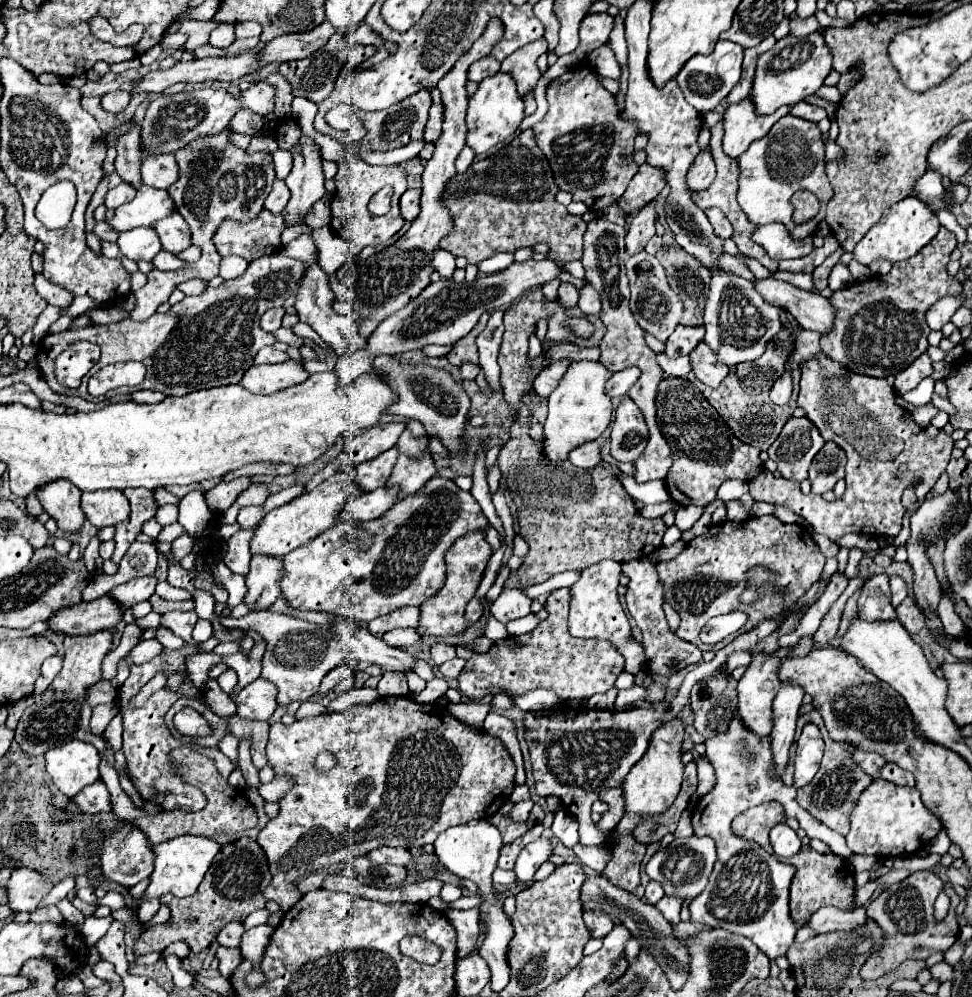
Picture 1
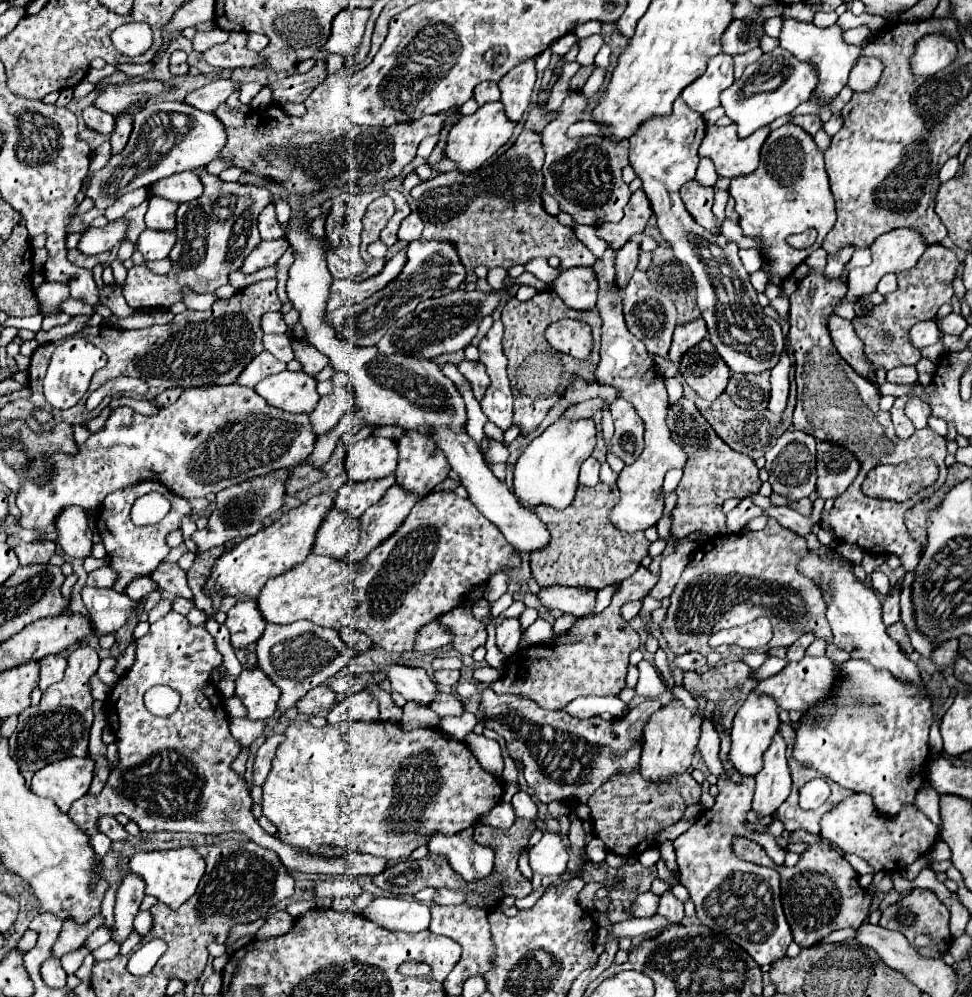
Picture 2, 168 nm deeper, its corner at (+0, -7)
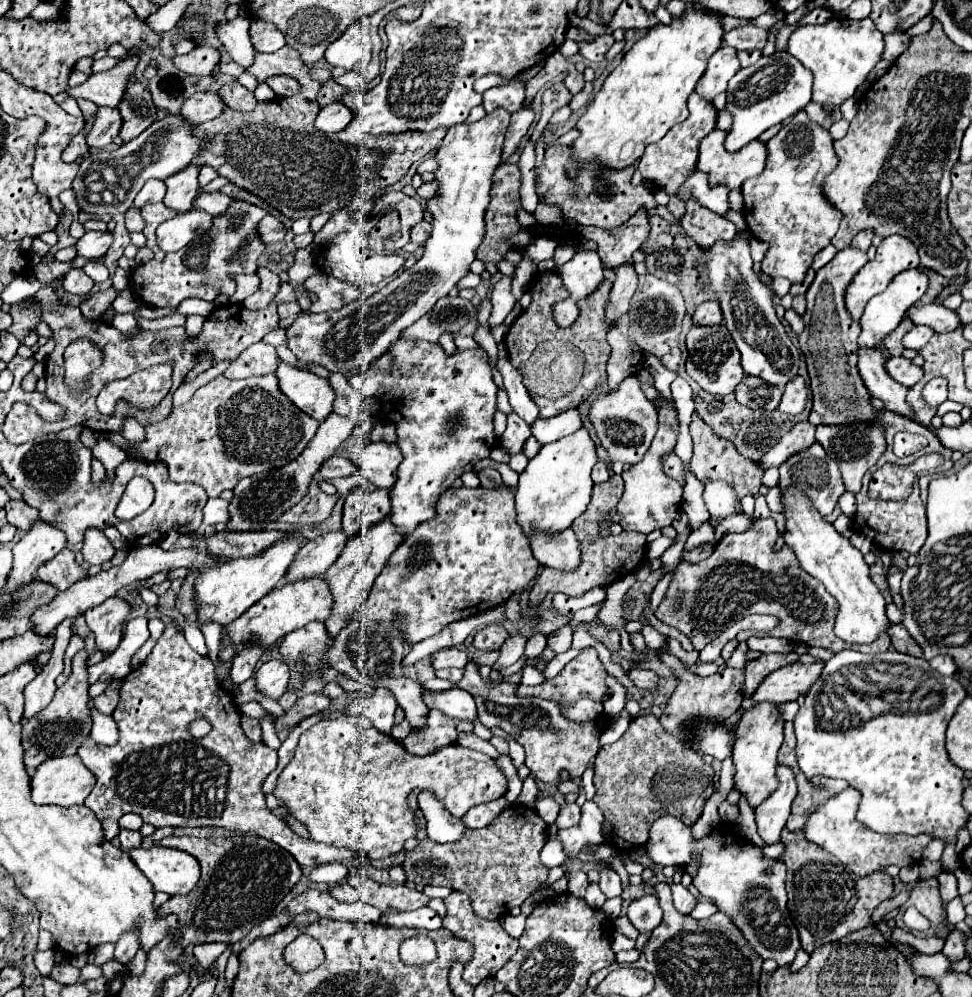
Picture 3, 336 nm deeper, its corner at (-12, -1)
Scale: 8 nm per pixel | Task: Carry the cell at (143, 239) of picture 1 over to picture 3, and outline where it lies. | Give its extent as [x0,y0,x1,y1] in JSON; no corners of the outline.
[156,210,212,252]

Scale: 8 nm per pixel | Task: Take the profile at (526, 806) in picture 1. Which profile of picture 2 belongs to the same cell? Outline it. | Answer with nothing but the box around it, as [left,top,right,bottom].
[476,802,516,828]

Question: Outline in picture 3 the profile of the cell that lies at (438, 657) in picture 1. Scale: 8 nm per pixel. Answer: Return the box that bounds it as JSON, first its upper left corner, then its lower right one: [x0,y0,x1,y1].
[432,648,468,670]

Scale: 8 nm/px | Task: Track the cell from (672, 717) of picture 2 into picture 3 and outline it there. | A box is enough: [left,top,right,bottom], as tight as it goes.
[660,644,744,742]

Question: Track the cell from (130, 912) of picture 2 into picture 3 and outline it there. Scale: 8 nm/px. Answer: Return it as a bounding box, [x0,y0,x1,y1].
[114,934,138,964]

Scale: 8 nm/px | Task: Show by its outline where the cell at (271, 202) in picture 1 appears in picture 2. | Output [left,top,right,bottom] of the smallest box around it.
[258,206,284,240]

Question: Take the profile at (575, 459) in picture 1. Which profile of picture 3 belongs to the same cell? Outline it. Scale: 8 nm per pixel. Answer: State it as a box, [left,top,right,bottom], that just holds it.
[592,460,610,484]

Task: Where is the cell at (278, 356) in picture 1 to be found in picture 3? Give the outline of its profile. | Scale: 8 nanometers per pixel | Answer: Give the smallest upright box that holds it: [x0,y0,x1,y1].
[224,342,280,378]

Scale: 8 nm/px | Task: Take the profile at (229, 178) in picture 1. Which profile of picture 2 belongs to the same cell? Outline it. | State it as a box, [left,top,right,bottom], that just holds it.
[122,168,270,310]

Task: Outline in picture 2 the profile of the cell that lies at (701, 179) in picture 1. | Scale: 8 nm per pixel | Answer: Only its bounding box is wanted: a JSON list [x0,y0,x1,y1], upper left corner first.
[680,180,718,234]

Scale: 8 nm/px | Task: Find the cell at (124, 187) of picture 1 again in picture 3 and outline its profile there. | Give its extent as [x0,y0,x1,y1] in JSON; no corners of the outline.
[132,180,166,208]

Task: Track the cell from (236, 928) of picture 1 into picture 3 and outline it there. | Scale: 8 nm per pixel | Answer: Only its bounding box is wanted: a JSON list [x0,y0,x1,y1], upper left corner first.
[194,942,228,981]

